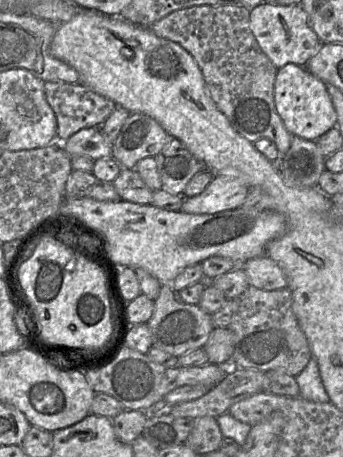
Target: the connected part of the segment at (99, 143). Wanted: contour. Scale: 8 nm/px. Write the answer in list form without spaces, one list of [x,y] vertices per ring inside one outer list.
[[[100,126],[83,128],[71,135],[64,150],[72,156],[85,155],[93,160],[112,156],[112,146],[102,134]]]

